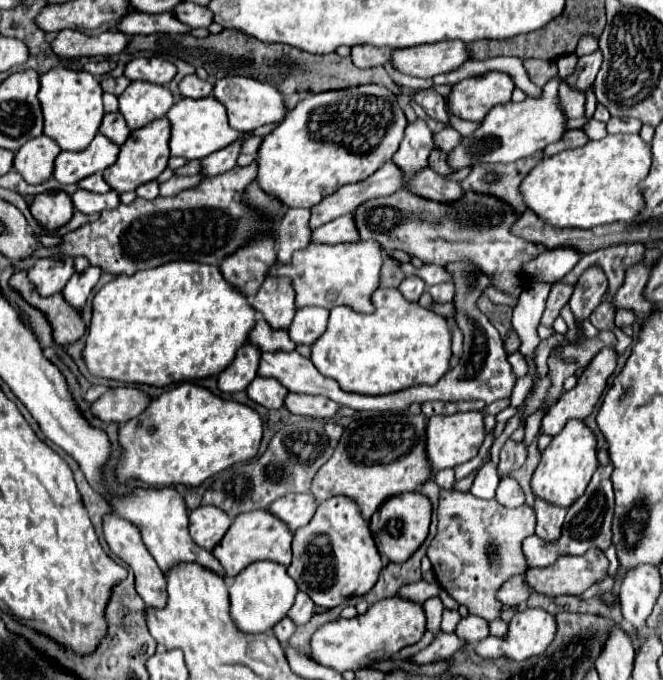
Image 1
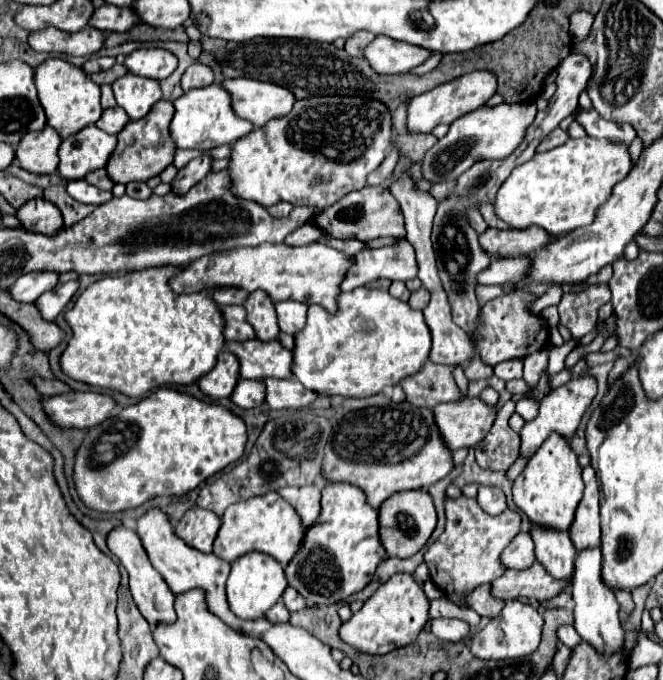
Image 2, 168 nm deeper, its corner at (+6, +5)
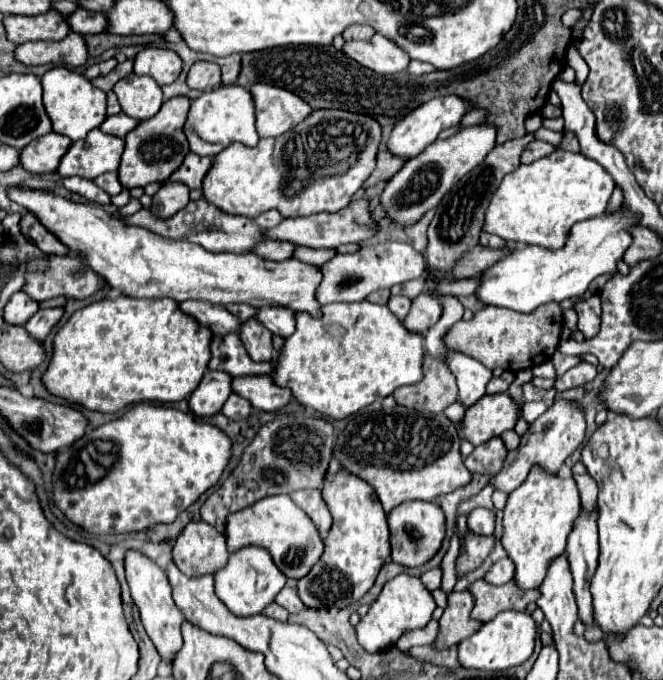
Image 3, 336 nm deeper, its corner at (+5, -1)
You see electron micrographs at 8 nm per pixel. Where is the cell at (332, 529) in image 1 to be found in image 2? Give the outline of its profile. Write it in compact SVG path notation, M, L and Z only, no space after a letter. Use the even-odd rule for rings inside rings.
M326 483L326 487L322 489L320 519L312 525L312 529L306 531L304 547L300 547L296 559L292 559L292 563L288 563L284 571L288 585L306 599L306 605L334 605L362 591L372 581L374 571L382 559L384 547L378 537L378 509L370 507L364 491L360 487L352 487L352 483Z

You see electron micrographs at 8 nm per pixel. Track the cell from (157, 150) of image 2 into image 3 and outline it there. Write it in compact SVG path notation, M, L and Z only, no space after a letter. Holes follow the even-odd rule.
M173 97L163 103L161 111L155 117L141 121L137 129L129 131L129 135L125 137L125 151L121 157L121 165L117 169L119 181L125 189L145 187L153 181L165 181L183 163L183 157L189 153L189 145L183 135L183 123L187 119L187 111L189 111L189 99Z

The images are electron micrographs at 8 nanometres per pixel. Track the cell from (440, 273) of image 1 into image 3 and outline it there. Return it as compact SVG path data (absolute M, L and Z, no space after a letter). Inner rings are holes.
M373 238L369 239L367 241L363 241L360 243L361 246L361 251L357 251L357 253L345 253L345 255L337 255L337 257L333 257L331 261L327 261L325 265L321 265L321 273L323 273L323 281L321 281L321 285L319 285L319 289L317 289L317 301L321 303L321 305L329 305L329 303L335 303L335 301L363 301L369 293L373 293L373 291L377 291L377 289L385 289L385 287L393 287L393 285L397 285L397 283L405 283L405 281L411 281L411 279L419 279L419 277L423 277L423 273L425 273L425 257L419 253L419 251L415 251L411 245L407 245L405 241L383 241L382 243L379 243L379 245L370 245L371 243L378 243L378 242L373 242Z

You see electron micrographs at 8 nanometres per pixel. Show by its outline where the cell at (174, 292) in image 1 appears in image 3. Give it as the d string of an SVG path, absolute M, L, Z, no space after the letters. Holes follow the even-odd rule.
M119 295L115 299L95 301L75 311L57 331L53 359L43 375L43 383L49 393L101 413L115 413L131 403L143 401L175 403L187 399L207 371L211 339L213 333L183 313L173 299L133 299Z

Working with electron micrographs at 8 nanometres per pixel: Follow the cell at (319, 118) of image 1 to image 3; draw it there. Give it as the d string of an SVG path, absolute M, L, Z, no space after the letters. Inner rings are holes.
M317 109L305 121L301 121L301 125L295 125L291 131L279 135L277 139L259 139L255 147L241 143L225 147L223 153L215 157L213 167L203 181L203 195L219 209L245 217L257 217L269 209L277 209L283 217L305 217L321 211L335 213L351 203L355 191L373 173L379 147L381 125L373 117L343 109Z

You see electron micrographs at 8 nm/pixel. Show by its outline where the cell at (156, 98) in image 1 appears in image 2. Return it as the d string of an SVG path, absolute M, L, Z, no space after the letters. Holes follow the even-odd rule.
M126 73L112 83L116 103L130 115L130 119L142 119L156 101L162 99L162 91L156 79Z

